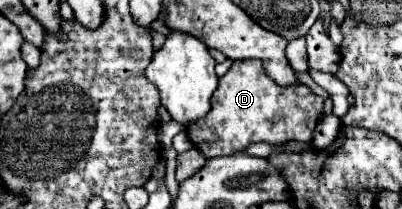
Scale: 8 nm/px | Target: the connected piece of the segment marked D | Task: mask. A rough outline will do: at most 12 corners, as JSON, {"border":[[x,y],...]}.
{"border":[[234,61],[188,129],[208,159],[310,141],[324,99]]}

